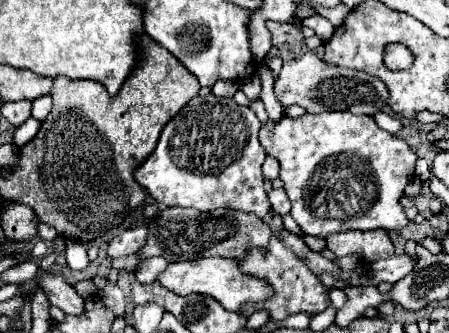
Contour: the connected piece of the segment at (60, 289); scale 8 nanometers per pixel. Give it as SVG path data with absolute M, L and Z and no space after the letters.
M42 274L40 276L40 288L46 292L46 296L48 296L52 306L58 306L66 314L74 314L74 316L84 314L82 298L76 294L74 286L68 284L62 276Z

